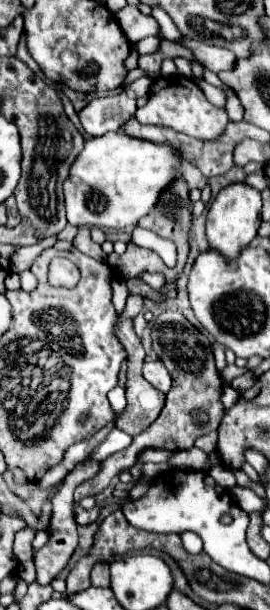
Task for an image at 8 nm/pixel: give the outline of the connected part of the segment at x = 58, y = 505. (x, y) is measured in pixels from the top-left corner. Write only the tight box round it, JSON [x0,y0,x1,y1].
[33,461,101,585]

